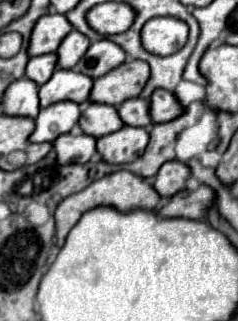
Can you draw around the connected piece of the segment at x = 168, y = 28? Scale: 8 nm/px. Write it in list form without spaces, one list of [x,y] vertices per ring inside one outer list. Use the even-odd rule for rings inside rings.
[[[153,17],[141,29],[143,47],[153,55],[173,55],[183,49],[189,25],[177,17]]]

